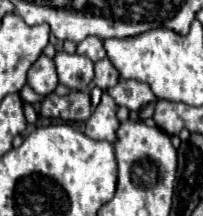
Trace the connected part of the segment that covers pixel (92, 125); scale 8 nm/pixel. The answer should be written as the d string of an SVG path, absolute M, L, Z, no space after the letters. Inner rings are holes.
M104 92L100 104L86 122L84 134L94 140L116 142L116 128L120 128L120 120L116 118L116 112L118 112L118 104Z

